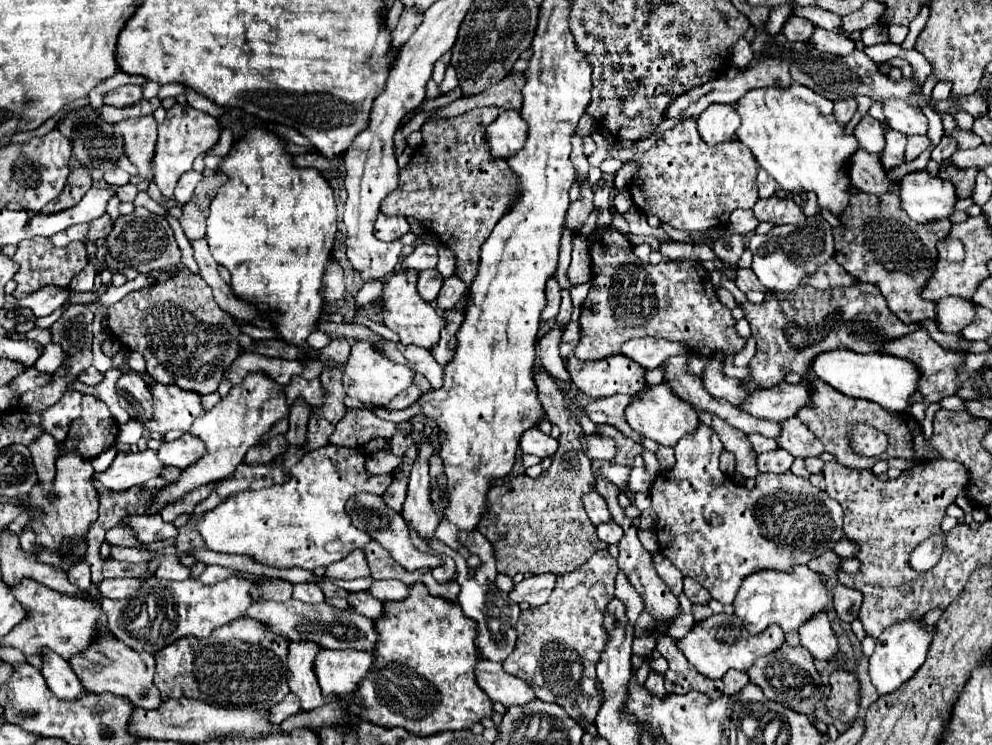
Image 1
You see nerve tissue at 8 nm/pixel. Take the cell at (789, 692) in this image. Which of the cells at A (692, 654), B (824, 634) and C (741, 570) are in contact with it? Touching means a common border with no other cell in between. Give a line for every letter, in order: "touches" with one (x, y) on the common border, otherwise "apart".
A: touches (766, 654)
B: touches (807, 649)
C: apart

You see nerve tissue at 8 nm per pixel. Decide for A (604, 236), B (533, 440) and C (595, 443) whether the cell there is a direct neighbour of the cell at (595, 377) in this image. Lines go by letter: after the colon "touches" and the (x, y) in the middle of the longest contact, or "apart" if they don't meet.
A: touches (593, 360)
B: apart
C: apart

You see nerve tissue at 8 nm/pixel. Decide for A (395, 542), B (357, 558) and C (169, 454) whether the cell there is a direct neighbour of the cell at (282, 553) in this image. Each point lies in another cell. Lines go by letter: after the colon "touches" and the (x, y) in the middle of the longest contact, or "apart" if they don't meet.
A: touches (350, 515)
B: touches (344, 557)
C: apart

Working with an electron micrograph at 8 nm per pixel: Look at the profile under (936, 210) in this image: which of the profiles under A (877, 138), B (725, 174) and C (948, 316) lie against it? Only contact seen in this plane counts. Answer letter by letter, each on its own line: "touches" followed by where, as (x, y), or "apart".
A: apart
B: apart
C: apart

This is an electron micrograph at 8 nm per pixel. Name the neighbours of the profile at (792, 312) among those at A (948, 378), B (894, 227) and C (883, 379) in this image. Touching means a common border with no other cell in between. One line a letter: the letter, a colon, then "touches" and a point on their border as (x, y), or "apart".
A: touches (893, 339)
B: touches (885, 300)
C: touches (843, 349)

